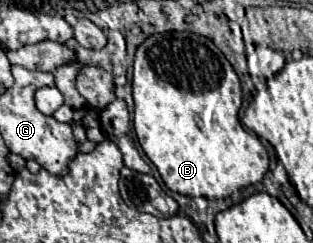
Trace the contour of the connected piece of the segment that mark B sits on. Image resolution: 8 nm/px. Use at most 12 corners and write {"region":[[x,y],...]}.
{"region":[[148,36],[134,132],[164,184],[228,198],[268,172],[212,40]]}

